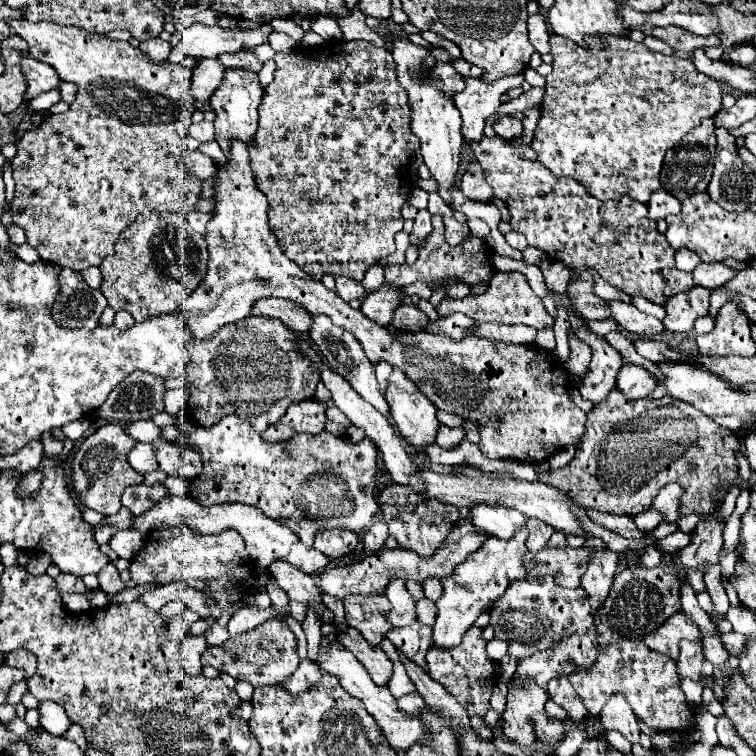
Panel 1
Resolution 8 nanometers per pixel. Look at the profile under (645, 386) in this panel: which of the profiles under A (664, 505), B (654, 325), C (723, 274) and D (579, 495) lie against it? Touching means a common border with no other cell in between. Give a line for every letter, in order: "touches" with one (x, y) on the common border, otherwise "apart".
A: apart
B: apart
C: apart
D: touches (629, 398)

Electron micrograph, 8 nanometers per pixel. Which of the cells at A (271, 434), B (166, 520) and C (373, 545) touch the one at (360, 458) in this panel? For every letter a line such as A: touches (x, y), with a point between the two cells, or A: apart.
A: touches (290, 437)
B: touches (259, 509)
C: touches (368, 526)

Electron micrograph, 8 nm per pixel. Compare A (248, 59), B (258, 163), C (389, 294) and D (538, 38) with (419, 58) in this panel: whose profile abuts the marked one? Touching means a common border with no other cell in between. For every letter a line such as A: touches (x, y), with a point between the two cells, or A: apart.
A: apart
B: touches (407, 97)
C: apart
D: apart

